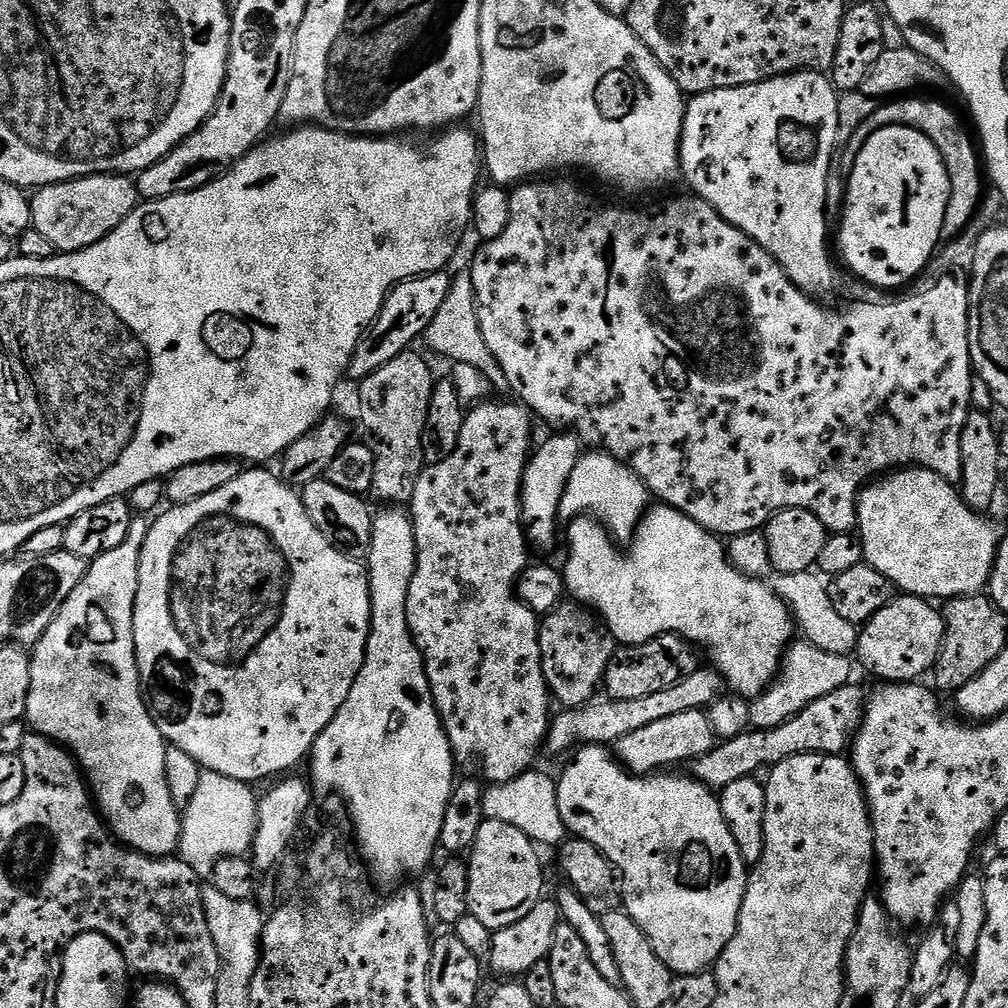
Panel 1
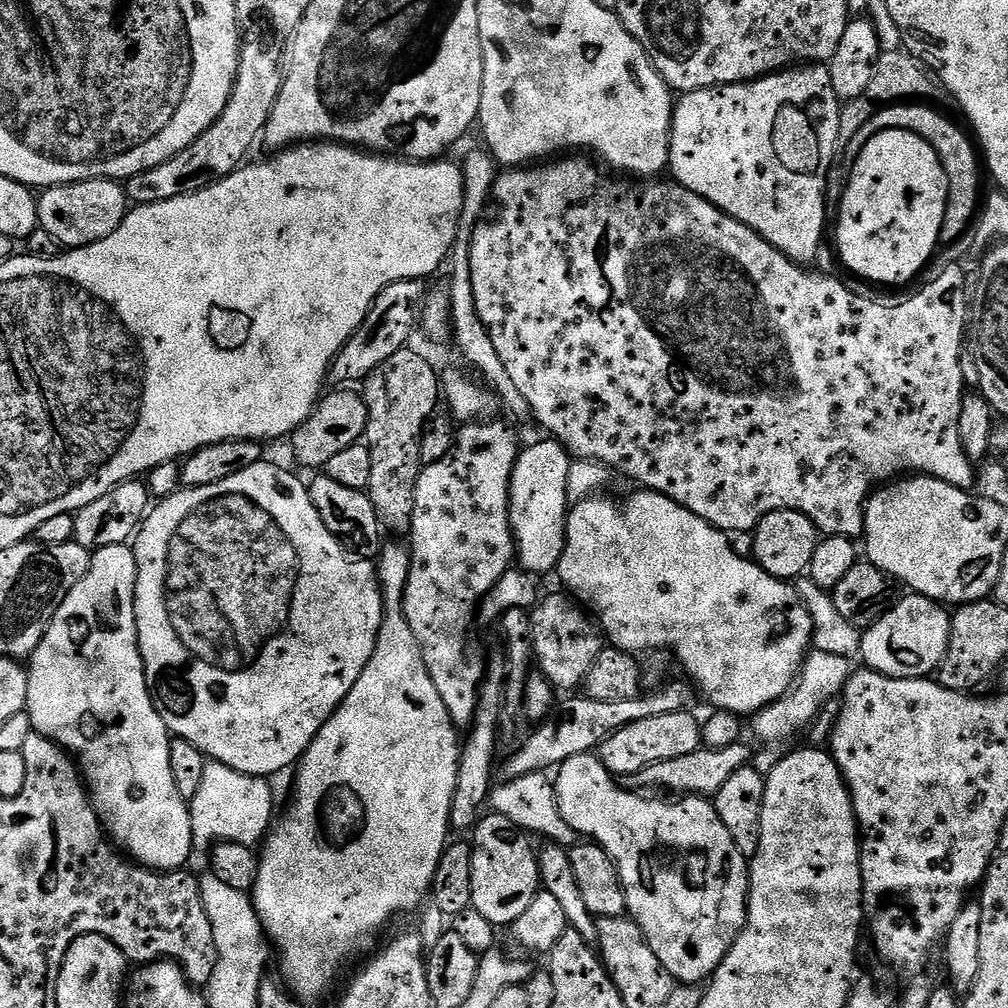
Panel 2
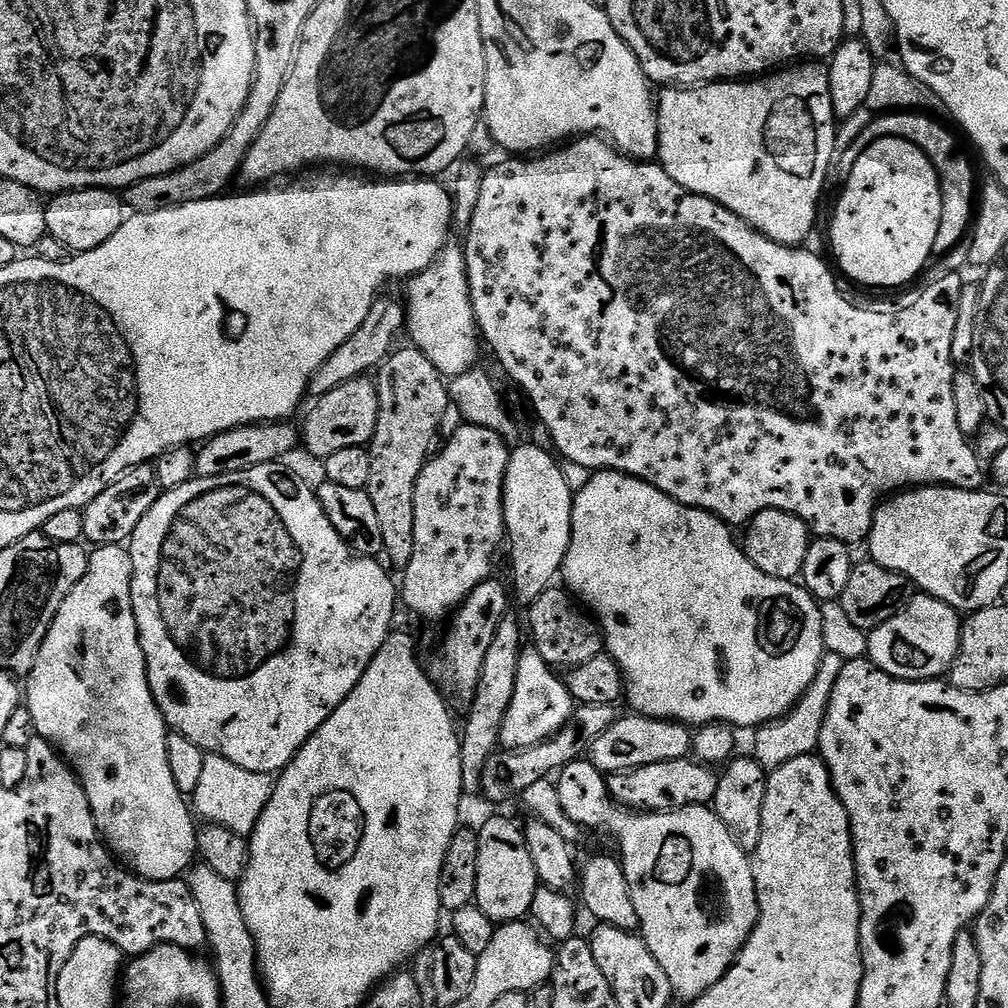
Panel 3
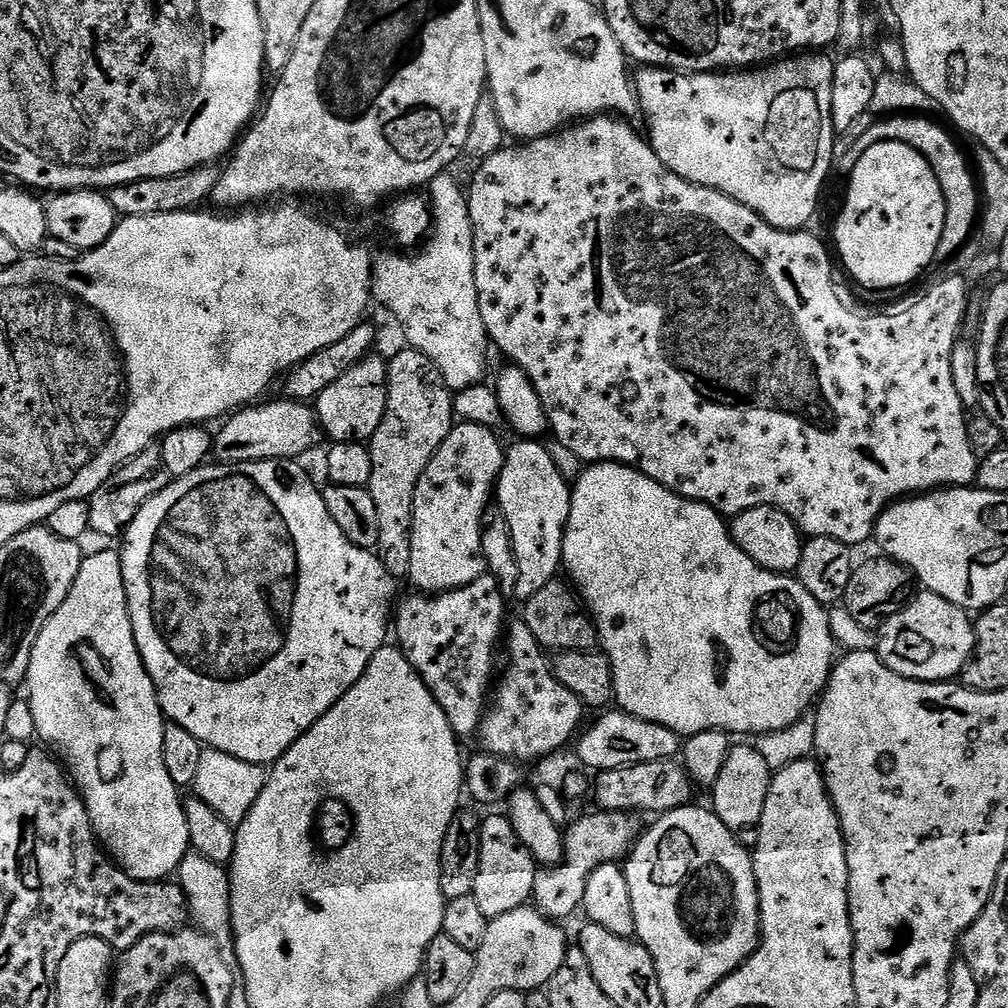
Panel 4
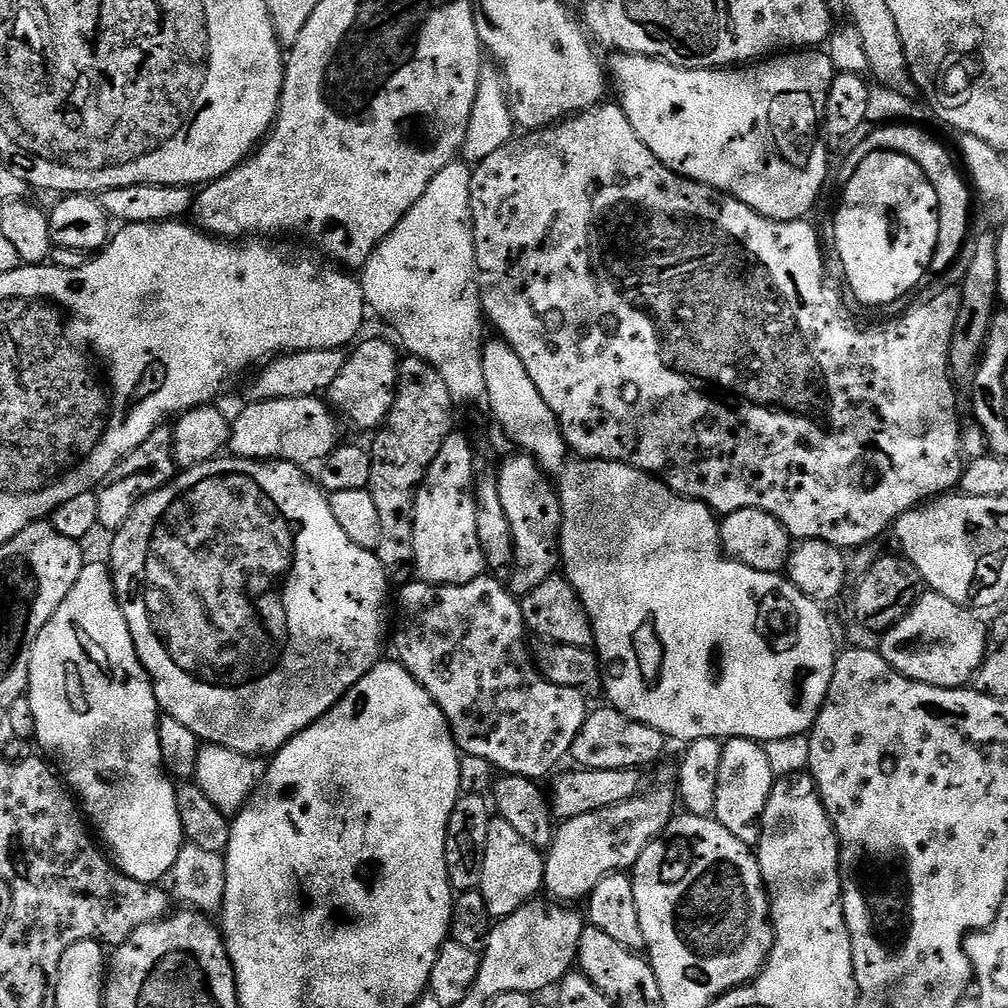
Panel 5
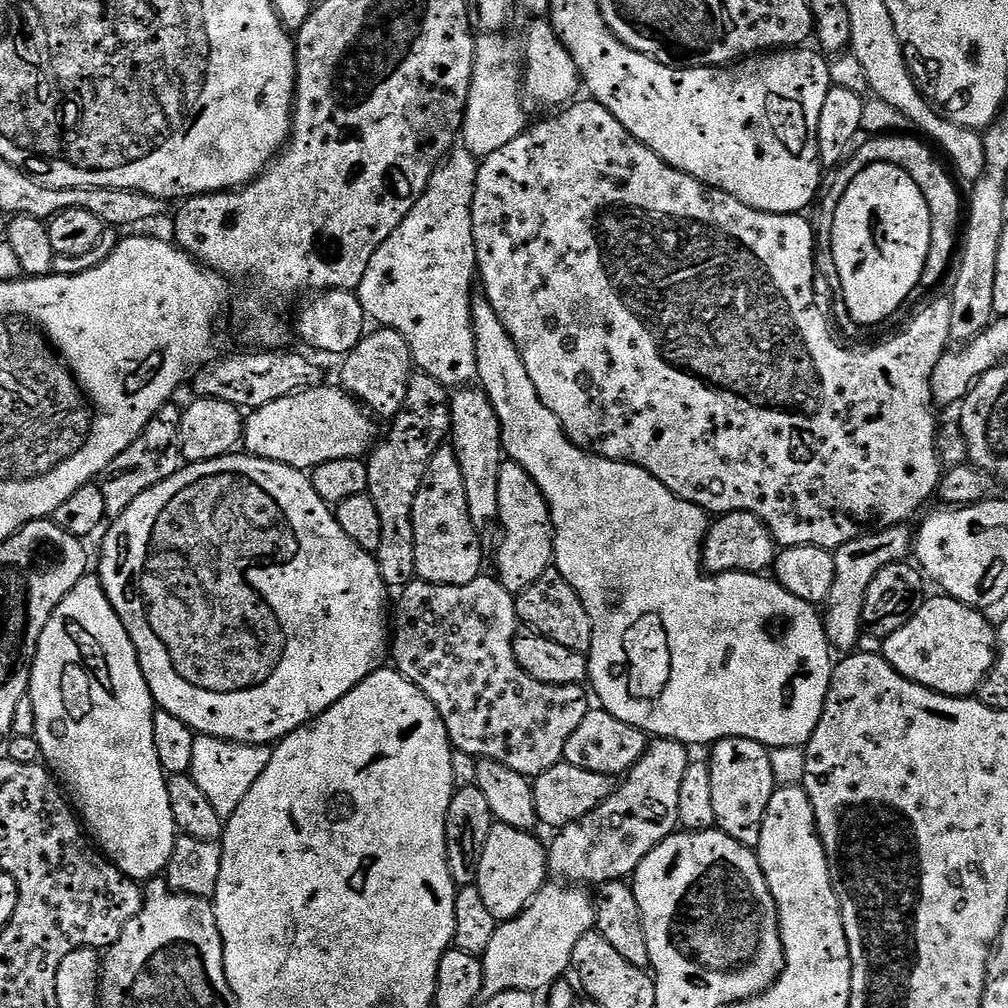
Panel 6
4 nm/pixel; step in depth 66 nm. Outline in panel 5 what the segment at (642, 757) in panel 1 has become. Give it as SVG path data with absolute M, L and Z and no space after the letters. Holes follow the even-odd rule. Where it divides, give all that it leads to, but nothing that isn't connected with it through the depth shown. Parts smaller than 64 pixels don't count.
M603 706L597 710L589 711L586 722L582 726L582 730L578 730L578 738L574 738L574 746L570 753L571 759L581 768L593 768L594 770L626 770L627 768L635 768L637 770L647 769L647 764L652 764L664 752L664 744L666 738L658 730L654 730L650 726L646 726L642 722L632 720L629 716L622 713L611 706Z

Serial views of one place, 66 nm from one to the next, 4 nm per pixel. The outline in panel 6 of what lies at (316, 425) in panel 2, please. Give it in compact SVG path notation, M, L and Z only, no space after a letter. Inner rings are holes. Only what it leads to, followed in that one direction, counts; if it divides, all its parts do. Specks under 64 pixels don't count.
M380 326L375 330L377 332L369 331L365 334L358 346L354 346L354 350L350 350L348 355L343 357L341 364L344 365L340 368L339 383L344 391L355 396L369 413L377 417L395 418L406 402L408 381L414 375L412 351L406 338L402 338L402 334L398 334L393 328Z

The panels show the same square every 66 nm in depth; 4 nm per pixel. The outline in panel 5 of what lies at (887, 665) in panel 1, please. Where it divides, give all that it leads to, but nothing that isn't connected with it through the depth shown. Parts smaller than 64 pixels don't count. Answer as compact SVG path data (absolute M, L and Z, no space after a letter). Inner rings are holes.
M925 591L893 628L883 633L879 653L895 672L939 688L963 688L975 677L988 654L986 624L970 608L950 602L942 594Z

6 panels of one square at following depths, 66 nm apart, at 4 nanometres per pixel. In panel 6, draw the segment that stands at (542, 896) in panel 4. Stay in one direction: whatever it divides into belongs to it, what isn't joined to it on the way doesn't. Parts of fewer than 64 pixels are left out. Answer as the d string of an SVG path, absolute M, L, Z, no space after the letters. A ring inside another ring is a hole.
M656 738L638 758L638 762L625 775L625 778L613 789L610 798L602 802L586 818L578 818L578 822L570 822L565 828L559 829L547 845L548 870L553 877L576 886L599 886L607 880L627 881L636 871L636 867L658 846L677 831L680 824L678 810L678 789L682 786L682 777L686 774L686 766L690 762L689 749L676 740Z

